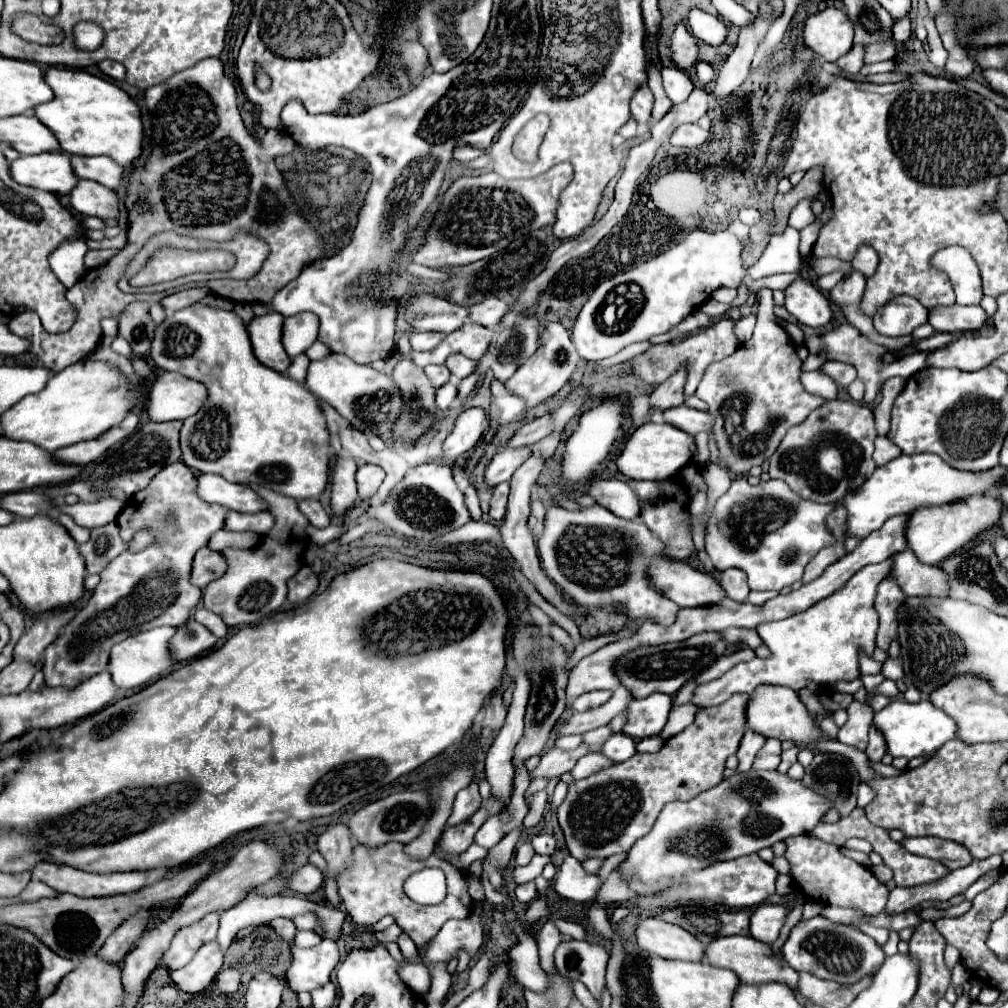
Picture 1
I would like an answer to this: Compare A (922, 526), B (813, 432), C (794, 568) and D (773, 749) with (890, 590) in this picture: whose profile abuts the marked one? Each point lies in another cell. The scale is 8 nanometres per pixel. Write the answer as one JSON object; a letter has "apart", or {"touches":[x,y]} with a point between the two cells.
{"A":"apart","B":"apart","C":"apart","D":"apart"}

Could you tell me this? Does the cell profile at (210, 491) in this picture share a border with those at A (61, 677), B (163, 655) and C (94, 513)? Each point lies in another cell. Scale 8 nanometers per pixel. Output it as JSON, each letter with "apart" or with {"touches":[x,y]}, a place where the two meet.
{"A":{"touches":[205,500]},"B":"apart","C":"apart"}

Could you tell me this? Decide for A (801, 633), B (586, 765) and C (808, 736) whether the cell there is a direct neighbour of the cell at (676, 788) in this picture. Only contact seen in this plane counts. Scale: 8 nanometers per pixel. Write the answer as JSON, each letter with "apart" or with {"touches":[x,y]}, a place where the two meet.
{"A":{"touches":[725,700]},"B":{"touches":[595,772]},"C":{"touches":[746,713]}}

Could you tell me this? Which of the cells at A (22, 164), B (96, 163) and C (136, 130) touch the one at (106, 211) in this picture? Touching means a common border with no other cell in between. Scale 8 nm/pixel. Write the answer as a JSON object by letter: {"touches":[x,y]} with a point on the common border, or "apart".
{"A":{"touches":[75,186]},"B":{"touches":[99,183]},"C":"apart"}

